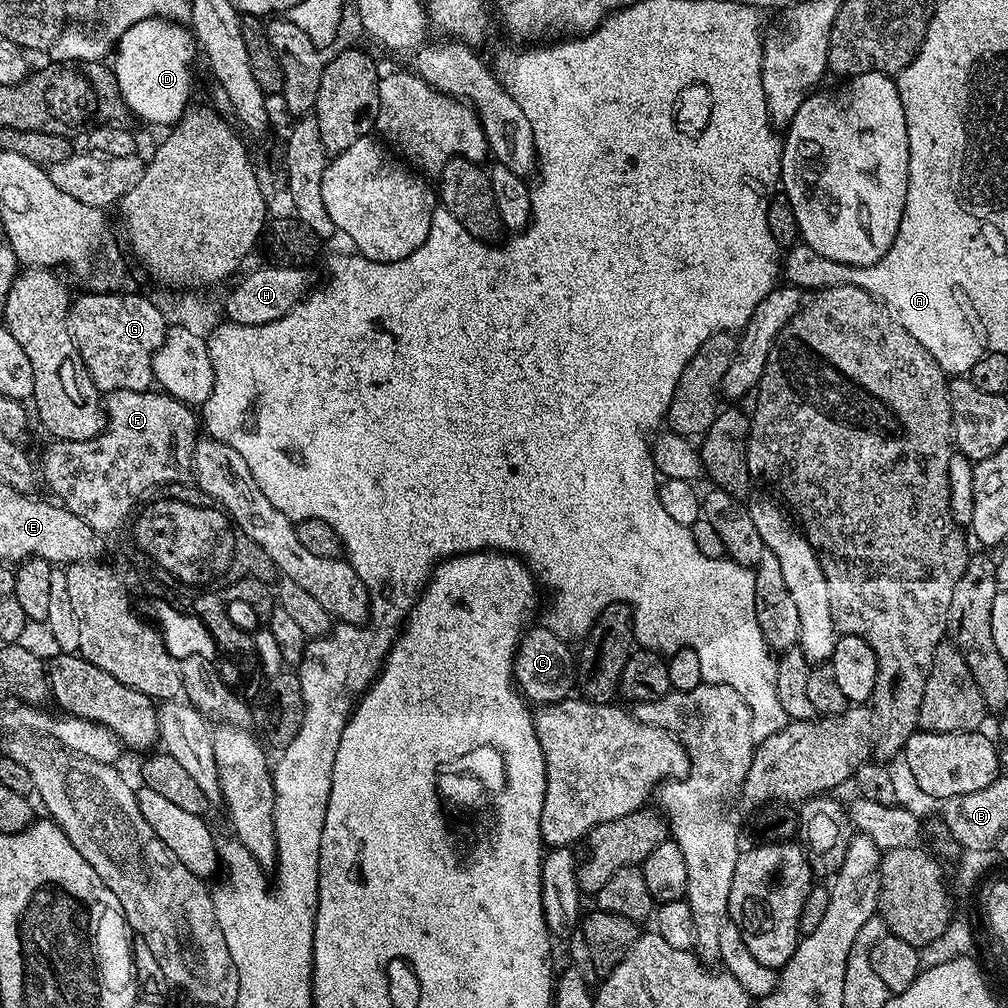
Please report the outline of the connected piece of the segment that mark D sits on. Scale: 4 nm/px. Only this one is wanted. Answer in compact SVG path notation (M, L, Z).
M174 20L134 22L134 26L120 33L114 52L115 48L116 57L110 60L110 67L129 113L148 124L175 125L192 96L192 59L198 56L198 48L191 31Z

